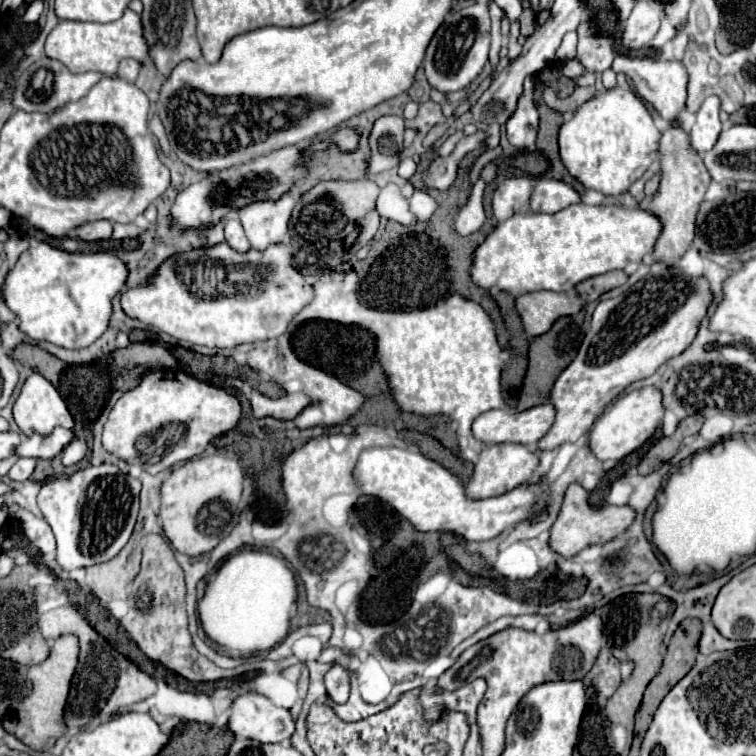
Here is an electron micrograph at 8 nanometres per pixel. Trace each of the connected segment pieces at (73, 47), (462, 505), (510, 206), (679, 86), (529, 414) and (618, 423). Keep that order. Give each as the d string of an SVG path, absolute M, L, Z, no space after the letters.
M125 10L125 14L107 24L97 22L75 22L75 20L61 20L45 42L45 52L49 58L63 62L71 72L101 72L101 74L117 74L117 66L123 58L135 58L143 62L149 56L149 46L143 36L141 16L133 10Z
M367 448L367 450L363 450L353 468L353 478L355 478L355 484L361 494L375 496L375 498L387 502L395 512L399 512L399 516L409 520L415 530L419 530L419 532L455 532L455 534L463 536L465 540L475 540L475 542L491 540L499 534L509 532L513 526L517 526L521 520L533 516L541 508L539 504L533 504L533 498L541 492L541 488L529 486L529 484L519 486L519 488L515 488L507 494L495 496L495 498L469 500L465 494L465 488L457 476L453 476L447 468L443 468L435 460L429 460L421 452L413 452L413 450L405 450L405 448Z
M507 178L493 192L493 214L499 222L511 218L517 210L525 210L529 206L533 190L531 178Z
M615 56L613 62L613 70L615 72L623 72L625 76L629 76L635 84L637 94L647 100L659 114L661 118L667 122L667 126L677 126L681 112L685 110L685 102L687 102L687 70L681 62L669 60L669 62L653 62L651 58L629 58L629 56Z
M541 404L525 412L487 410L475 418L473 436L485 444L537 444L555 420L553 404Z
M653 386L633 390L625 396L621 396L617 402L613 402L591 426L587 434L587 442L591 452L601 460L621 460L633 450L637 450L653 432L657 430L659 422L663 416L663 402L661 402L661 392Z

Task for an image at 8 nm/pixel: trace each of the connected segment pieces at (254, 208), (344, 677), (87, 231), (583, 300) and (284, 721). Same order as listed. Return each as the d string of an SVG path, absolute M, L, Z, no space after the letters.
M289 192L281 196L279 202L261 202L239 210L239 218L251 248L265 250L267 246L281 244L287 236L293 206L295 194Z
M335 664L325 674L325 688L327 688L327 696L335 704L345 704L349 698L349 670Z
M95 220L95 222L89 222L89 224L71 232L71 236L77 236L77 238L89 240L89 242L111 238L111 234L113 234L113 224L107 220Z
M613 270L613 272L607 272L607 274L599 274L599 276L591 276L583 282L579 282L575 288L571 288L569 292L549 292L549 290L539 290L539 292L531 292L531 294L523 294L515 300L515 310L517 314L521 316L521 310L523 310L523 330L529 334L529 336L541 336L545 334L553 322L561 316L573 316L577 314L585 304L597 300L603 292L609 292L617 286L623 286L627 282L627 274L623 270Z
M247 692L231 702L231 714L227 722L235 736L251 738L263 744L275 744L291 738L295 732L289 710L275 706L269 698Z

